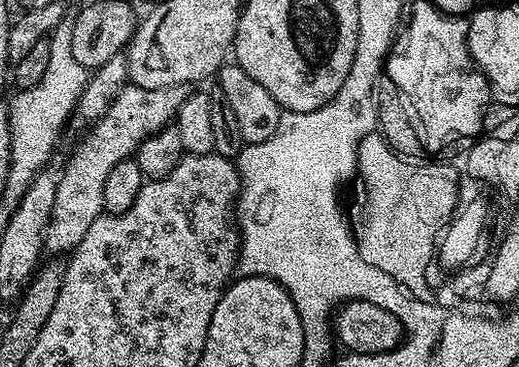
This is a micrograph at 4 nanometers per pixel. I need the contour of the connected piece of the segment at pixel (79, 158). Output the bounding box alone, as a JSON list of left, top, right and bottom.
[44,85,188,252]

